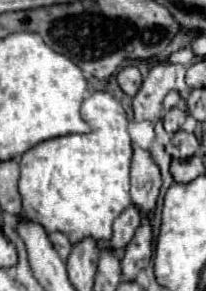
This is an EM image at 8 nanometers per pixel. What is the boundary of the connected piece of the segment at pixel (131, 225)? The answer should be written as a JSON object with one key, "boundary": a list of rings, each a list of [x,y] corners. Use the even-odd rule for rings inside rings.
{"boundary":[[[129,204],[113,224],[113,238],[107,244],[101,244],[101,246],[109,246],[109,248],[115,248],[115,250],[125,248],[131,242],[133,232],[137,230],[139,224],[141,224],[141,210],[135,204]]]}

